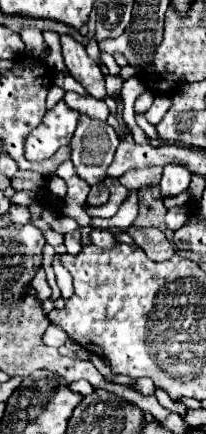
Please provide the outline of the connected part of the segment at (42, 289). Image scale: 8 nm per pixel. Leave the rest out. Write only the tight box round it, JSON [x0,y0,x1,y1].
[32,267,52,302]

